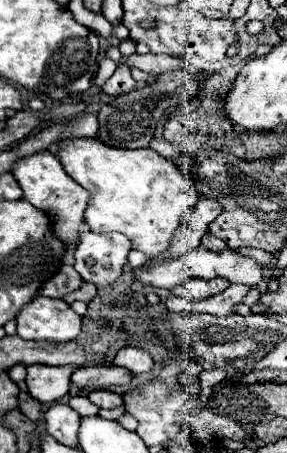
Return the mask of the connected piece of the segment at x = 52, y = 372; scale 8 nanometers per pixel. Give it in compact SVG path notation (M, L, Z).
M86 362L82 366L70 364L60 366L60 368L52 368L46 364L32 364L32 366L28 366L28 376L26 376L28 392L38 402L52 404L68 394L70 376L74 370L95 365L94 362Z

